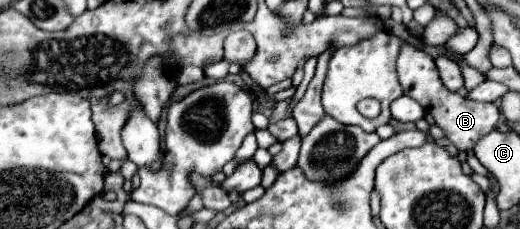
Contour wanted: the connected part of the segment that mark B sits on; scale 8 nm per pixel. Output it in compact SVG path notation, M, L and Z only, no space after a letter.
M402 43L400 47L400 55L396 61L398 67L398 79L400 85L404 89L404 95L416 99L420 105L424 105L424 111L428 111L436 125L446 133L446 137L462 151L470 151L474 147L474 143L486 135L488 131L492 131L498 121L500 121L500 111L494 103L480 103L480 101L472 101L468 97L462 97L460 93L452 93L448 91L438 77L434 59L430 55L426 55L424 51L416 49L410 43Z

